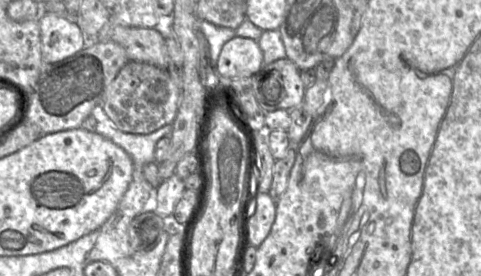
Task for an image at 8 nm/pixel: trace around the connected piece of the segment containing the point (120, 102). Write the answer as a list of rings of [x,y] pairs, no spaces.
[[[128,61],[104,93],[103,109],[125,133],[148,134],[172,124],[179,105],[180,89],[167,69],[149,63]]]

